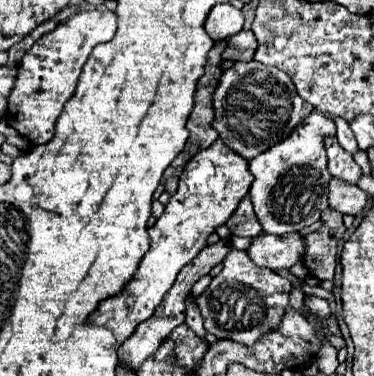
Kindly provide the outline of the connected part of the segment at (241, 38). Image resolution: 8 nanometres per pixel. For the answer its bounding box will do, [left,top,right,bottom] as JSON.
[222,30,256,62]

